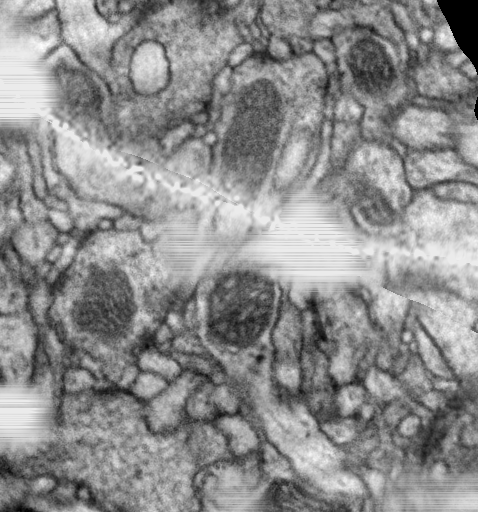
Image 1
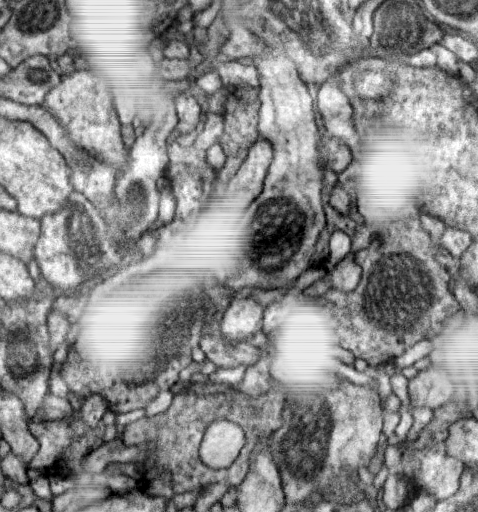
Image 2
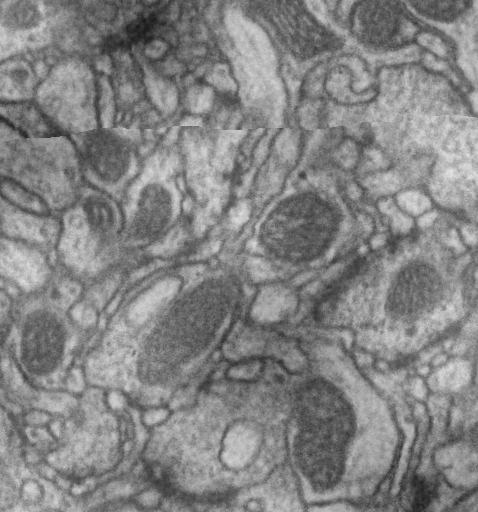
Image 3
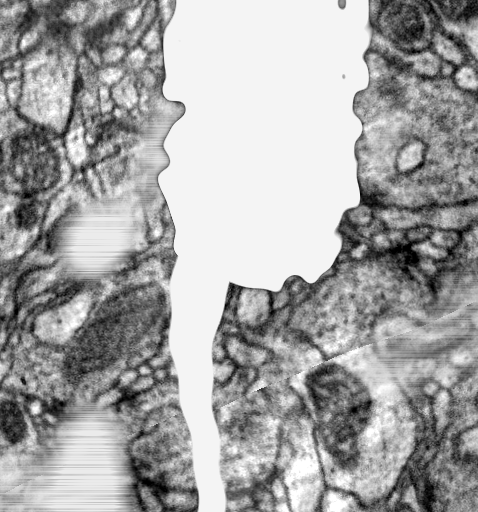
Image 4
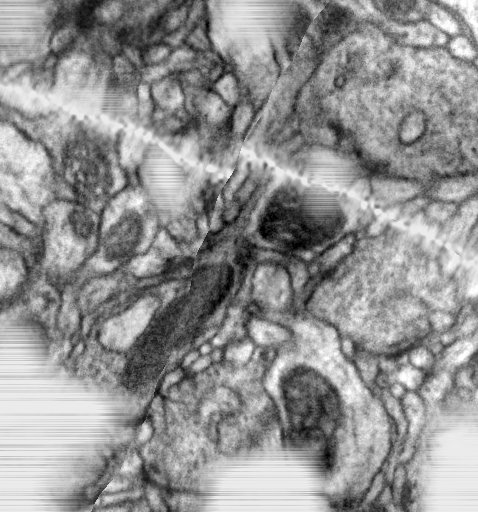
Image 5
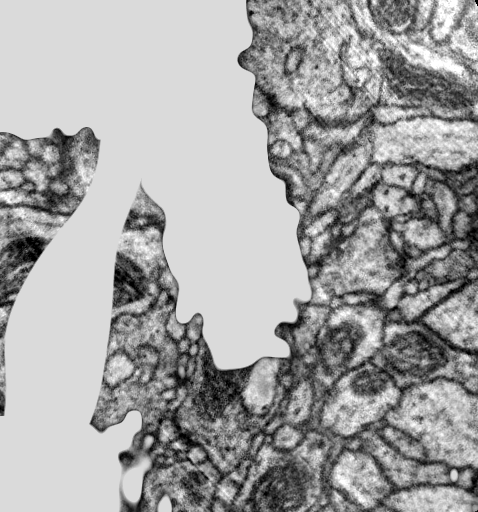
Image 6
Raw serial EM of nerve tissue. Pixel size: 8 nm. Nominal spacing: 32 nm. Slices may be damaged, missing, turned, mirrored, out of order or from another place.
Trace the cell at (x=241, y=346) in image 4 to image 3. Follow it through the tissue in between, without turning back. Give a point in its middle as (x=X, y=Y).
(x=287, y=351)

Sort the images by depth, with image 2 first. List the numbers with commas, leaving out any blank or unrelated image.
2, 1, 3, 6, 5, 4

